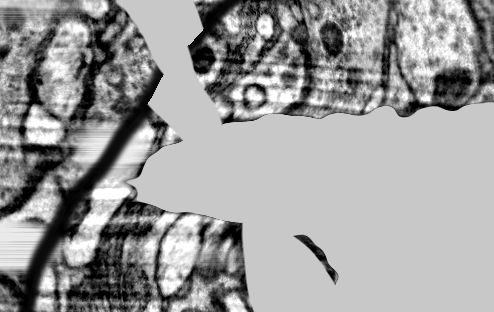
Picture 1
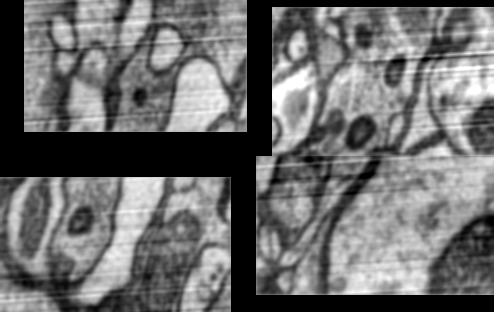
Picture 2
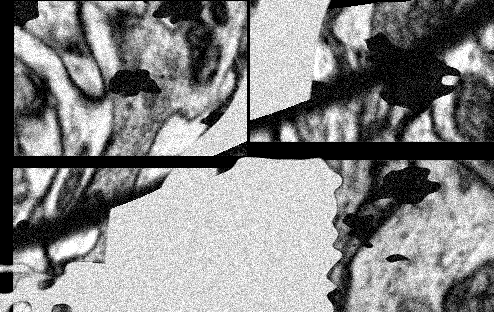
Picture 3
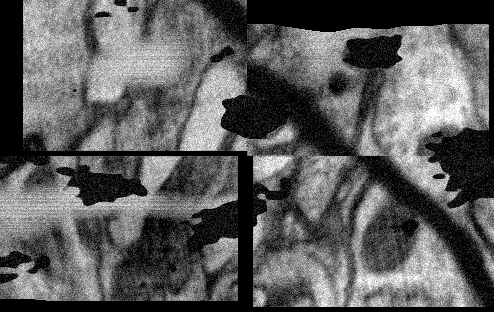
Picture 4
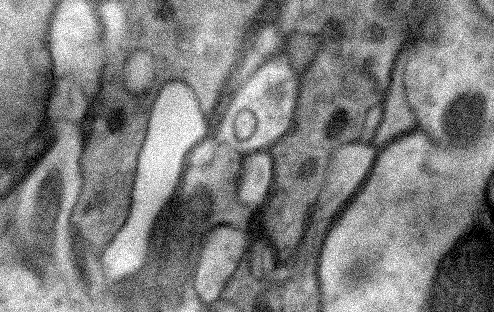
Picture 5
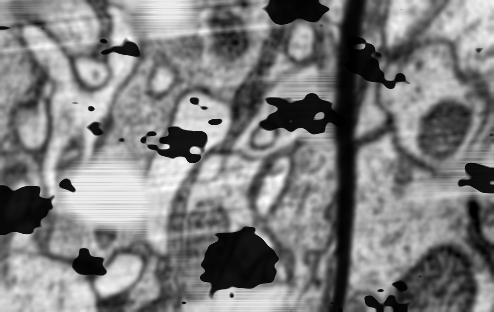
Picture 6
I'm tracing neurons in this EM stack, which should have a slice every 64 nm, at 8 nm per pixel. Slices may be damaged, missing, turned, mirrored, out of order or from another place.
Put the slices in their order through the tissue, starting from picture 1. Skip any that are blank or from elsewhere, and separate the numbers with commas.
1, 4, 5, 2, 6, 3

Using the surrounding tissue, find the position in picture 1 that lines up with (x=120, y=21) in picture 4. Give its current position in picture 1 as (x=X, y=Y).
(x=65, y=74)

